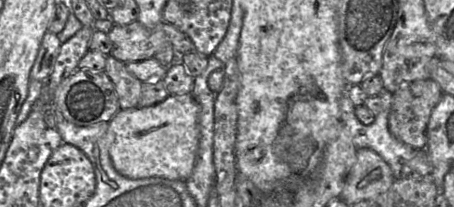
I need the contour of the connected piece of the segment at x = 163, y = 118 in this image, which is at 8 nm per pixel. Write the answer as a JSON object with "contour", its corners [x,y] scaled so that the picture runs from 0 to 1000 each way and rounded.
{"contour":[[[383,454],[372,459],[357,493],[326,517],[300,517],[293,527],[264,527],[256,556],[240,589],[240,618],[236,638],[236,715],[244,758],[247,792],[253,821],[273,855],[284,865],[317,865],[330,855],[355,855],[374,870],[396,870],[410,879],[425,831],[430,773],[434,754],[438,705],[438,507],[419,454]]]}

